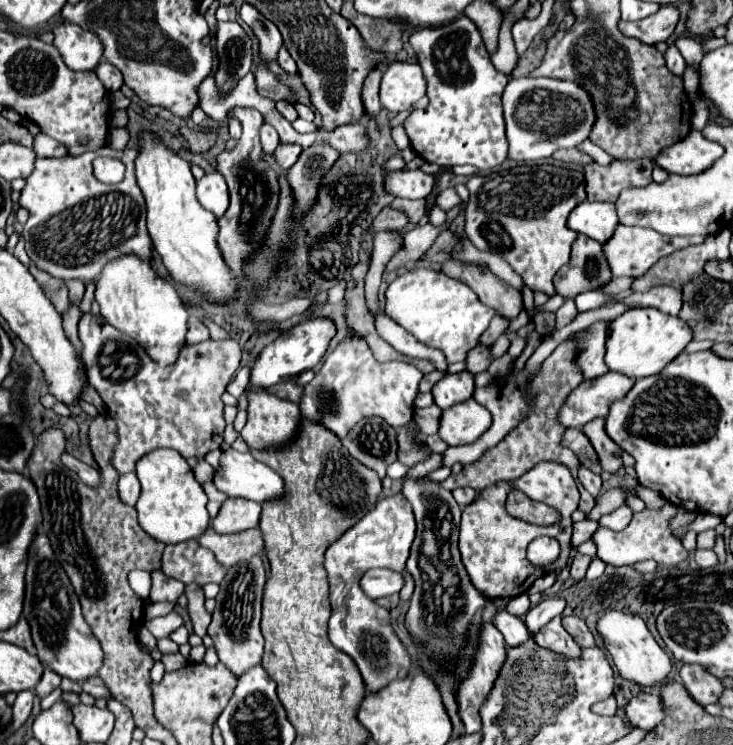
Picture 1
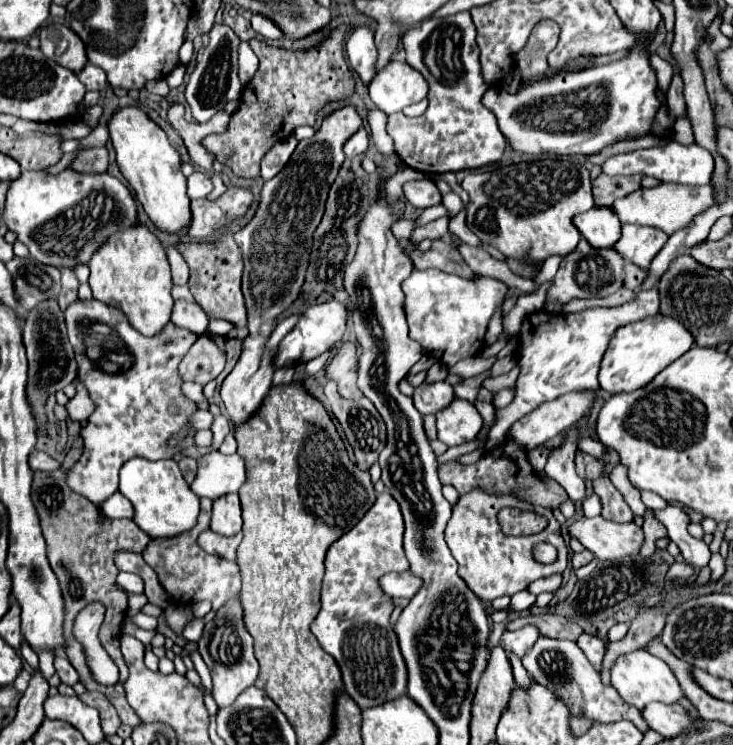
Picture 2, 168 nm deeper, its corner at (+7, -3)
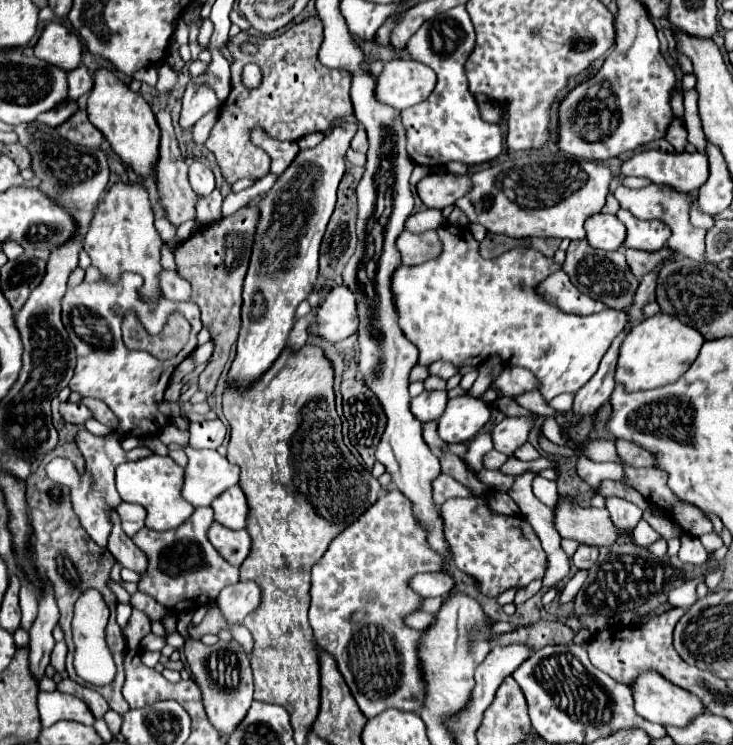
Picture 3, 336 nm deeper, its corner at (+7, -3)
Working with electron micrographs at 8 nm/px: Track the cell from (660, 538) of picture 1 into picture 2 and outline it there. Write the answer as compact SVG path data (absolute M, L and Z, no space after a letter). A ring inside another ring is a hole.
M583 517L569 527L569 533L577 537L597 559L621 559L625 555L635 555L643 545L643 531L633 521L613 523L603 517Z

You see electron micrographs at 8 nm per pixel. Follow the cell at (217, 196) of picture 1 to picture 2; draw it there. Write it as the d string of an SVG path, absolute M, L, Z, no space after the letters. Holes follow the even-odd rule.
M195 171L189 179L187 179L187 195L191 199L203 199L213 191L213 183L211 177L203 171Z

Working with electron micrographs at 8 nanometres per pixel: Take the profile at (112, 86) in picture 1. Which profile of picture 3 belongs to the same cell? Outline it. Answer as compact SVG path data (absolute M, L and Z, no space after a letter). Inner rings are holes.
M79 65L77 69L67 73L67 83L69 83L69 99L79 99L81 95L89 93L93 87L93 79L91 73L85 65Z

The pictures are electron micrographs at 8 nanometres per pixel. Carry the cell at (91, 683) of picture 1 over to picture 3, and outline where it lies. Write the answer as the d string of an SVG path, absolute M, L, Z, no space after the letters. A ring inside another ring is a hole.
M65 641L55 643L53 653L51 653L51 665L55 667L55 671L59 671L59 673L65 671L65 657L67 657L67 645L65 645Z

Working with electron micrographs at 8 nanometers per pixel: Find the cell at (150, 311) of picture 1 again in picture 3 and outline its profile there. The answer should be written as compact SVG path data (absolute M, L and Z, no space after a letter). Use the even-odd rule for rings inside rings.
M119 181L105 193L101 203L97 205L83 247L89 253L93 265L109 281L117 281L123 271L139 273L145 279L141 295L145 301L153 305L159 295L159 271L163 269L159 263L161 245L163 241L153 227L153 209L145 185Z

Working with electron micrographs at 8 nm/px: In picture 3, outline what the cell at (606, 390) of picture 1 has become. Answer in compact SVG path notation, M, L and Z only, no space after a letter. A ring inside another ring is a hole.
M505 417L491 429L493 449L512 455L527 442L531 425L533 417Z

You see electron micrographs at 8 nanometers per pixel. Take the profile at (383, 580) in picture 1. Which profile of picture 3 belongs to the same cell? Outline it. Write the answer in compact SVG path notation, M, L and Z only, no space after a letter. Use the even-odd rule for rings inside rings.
M421 573L411 579L413 591L417 591L421 597L437 597L447 595L453 589L457 589L457 581L449 573Z

